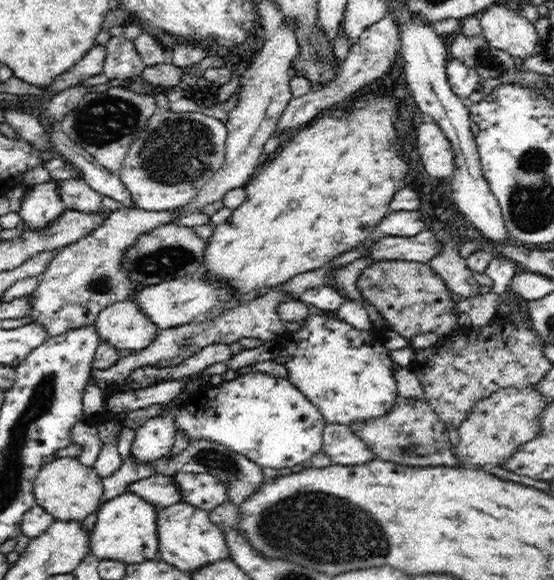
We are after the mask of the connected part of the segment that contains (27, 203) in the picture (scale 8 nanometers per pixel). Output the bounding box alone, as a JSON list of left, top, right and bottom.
[19,180,67,232]

